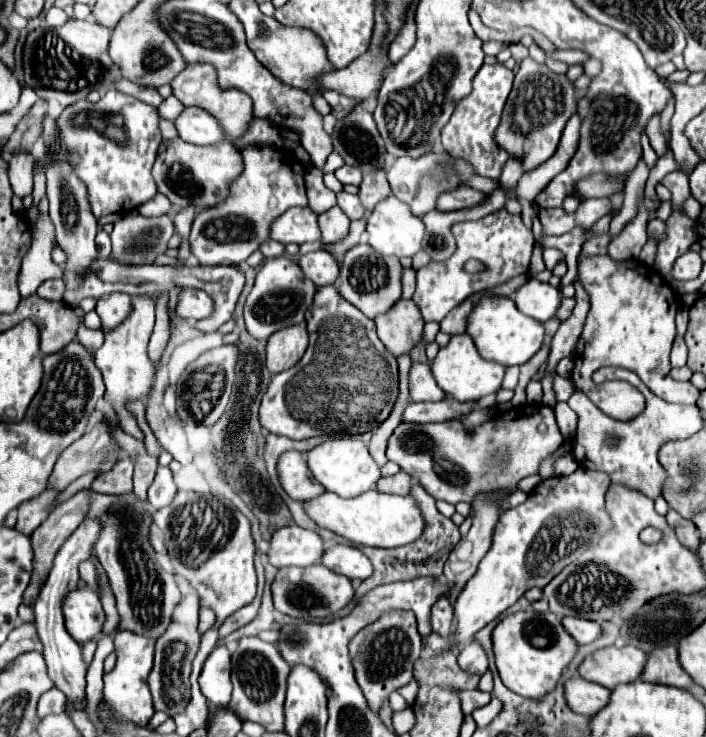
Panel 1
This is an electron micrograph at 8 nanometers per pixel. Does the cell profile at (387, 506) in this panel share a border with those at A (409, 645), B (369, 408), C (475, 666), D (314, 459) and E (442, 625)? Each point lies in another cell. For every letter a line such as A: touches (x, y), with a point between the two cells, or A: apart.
A: apart
B: apart
C: apart
D: touches (349, 497)
E: apart

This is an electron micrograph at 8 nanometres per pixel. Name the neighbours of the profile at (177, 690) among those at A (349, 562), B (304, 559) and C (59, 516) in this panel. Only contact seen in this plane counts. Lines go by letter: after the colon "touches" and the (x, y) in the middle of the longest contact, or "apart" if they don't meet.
A: apart
B: apart
C: apart

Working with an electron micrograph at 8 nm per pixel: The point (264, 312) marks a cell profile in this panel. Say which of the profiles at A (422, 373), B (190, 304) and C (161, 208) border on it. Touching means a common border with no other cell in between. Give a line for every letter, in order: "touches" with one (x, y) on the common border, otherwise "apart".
A: apart
B: apart
C: apart

